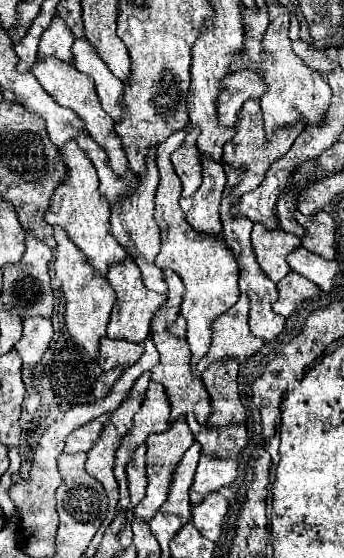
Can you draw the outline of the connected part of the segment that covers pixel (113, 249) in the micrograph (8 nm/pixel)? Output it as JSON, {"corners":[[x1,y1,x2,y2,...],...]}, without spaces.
{"corners":[[75,141,67,143,61,149,61,153,63,153,65,165,67,165,67,179,55,191,55,195,51,199,51,205,45,211,45,221,51,227,63,229,69,235,69,239,85,253,89,263,93,263,93,269,99,275,105,277,111,265,119,265,127,257,123,247,119,247,119,243,115,243,115,239,109,231,109,211,111,211,111,207,105,201,105,197,99,193,99,177,97,177,97,171,93,167,93,163,77,147,77,143]]}

